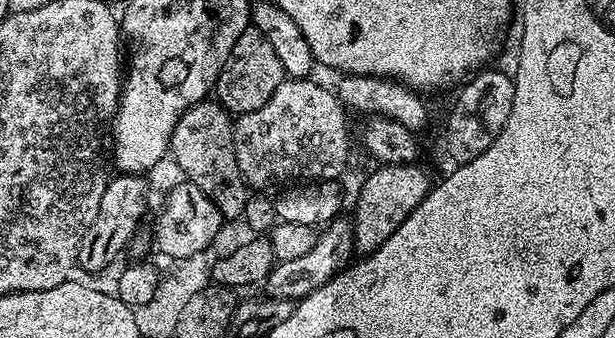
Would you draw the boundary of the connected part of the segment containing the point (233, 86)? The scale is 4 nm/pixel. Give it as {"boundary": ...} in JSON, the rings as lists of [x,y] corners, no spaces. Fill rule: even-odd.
{"boundary":[[[254,26],[248,27],[248,32],[243,32],[235,40],[235,45],[230,45],[226,53],[223,68],[219,76],[213,81],[213,92],[218,103],[222,104],[231,114],[242,114],[261,110],[269,98],[281,86],[285,78],[281,58],[277,58],[273,46],[269,46],[269,38],[265,38]]]}

